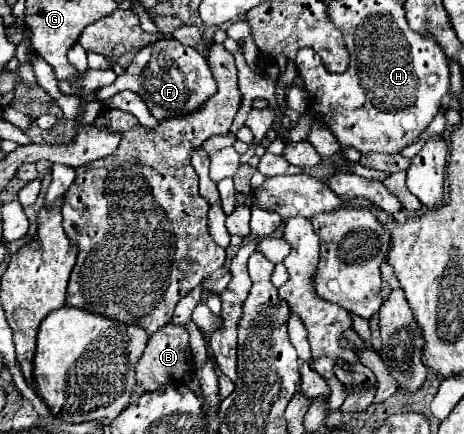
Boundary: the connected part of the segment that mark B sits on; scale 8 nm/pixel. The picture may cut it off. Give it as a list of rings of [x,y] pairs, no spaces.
[[[169,323],[169,325],[159,327],[157,333],[149,337],[145,353],[135,367],[135,377],[137,377],[137,385],[141,385],[143,391],[155,391],[165,383],[181,381],[183,375],[191,371],[193,371],[193,361],[191,361],[189,333],[185,327],[175,327]]]

